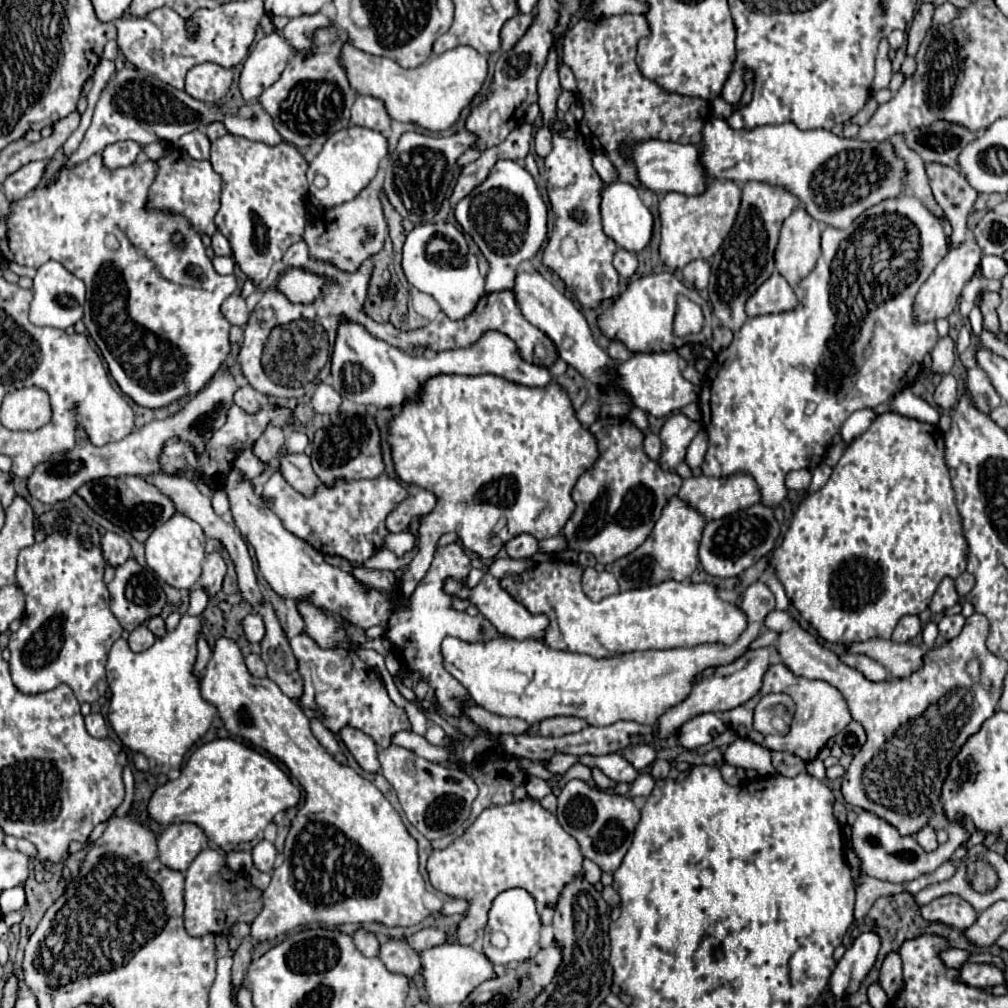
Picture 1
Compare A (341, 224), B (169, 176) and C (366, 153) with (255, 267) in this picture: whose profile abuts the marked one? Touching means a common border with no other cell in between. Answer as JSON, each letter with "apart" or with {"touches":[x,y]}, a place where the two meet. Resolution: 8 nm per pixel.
{"A":{"touches":[305,228]},"B":{"touches":[220,193]},"C":{"touches":[307,182]}}

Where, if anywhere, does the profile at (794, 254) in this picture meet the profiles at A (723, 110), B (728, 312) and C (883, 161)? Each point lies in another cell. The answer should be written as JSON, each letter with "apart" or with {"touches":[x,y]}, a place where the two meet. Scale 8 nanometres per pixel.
{"A":"apart","B":{"touches":[779,234]},"C":{"touches":[811,216]}}

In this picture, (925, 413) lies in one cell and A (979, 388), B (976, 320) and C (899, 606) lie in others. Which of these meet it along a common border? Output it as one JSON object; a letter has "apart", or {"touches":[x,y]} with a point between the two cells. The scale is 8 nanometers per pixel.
{"A":"apart","B":"apart","C":{"touches":[912,417]}}

